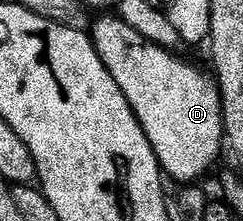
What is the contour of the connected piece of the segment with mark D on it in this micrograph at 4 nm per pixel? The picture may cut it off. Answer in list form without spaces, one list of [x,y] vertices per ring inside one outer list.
[[[111,19],[94,20],[93,26],[90,28],[89,34],[92,41],[95,42],[96,47],[99,48],[99,56],[105,65],[105,69],[109,69],[109,73],[113,77],[113,81],[117,81],[117,85],[121,85],[121,93],[125,93],[125,97],[129,101],[129,105],[133,109],[133,113],[137,117],[137,121],[141,125],[141,129],[145,133],[145,137],[149,141],[149,145],[153,149],[153,153],[157,157],[159,166],[168,180],[176,179],[176,184],[191,185],[214,165],[219,159],[219,154],[225,151],[225,136],[223,133],[223,97],[219,94],[219,88],[216,80],[209,77],[199,67],[194,67],[191,63],[186,63],[181,56],[175,55],[179,53],[172,53],[168,48],[158,47],[153,41],[149,41],[145,37],[141,37],[141,33],[137,33],[137,29],[129,29],[129,25],[125,21],[114,23]]]

